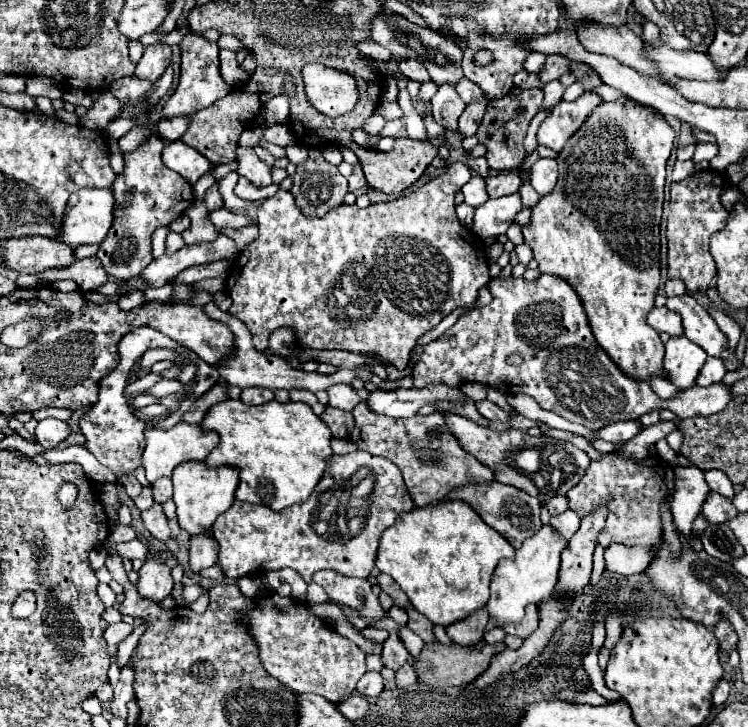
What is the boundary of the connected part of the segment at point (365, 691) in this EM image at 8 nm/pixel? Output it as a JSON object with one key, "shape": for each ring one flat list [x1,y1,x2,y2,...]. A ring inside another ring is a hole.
{"shape":[[367,671,357,683,357,691,365,697,377,697,383,691,383,677,379,673]]}

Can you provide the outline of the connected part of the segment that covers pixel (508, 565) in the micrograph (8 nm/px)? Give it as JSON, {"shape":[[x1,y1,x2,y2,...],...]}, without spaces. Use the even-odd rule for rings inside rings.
{"shape":[[543,525,539,533,523,541,523,547,515,553,513,559,499,561,491,579,491,597,487,603,487,611,491,617,495,617,499,627,521,621,525,615,525,605,551,599,557,585,561,551,565,549,565,545,567,545,565,537,555,533,551,525]]}

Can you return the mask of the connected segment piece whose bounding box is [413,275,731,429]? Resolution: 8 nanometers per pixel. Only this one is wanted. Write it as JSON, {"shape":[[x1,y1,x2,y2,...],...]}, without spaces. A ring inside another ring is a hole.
{"shape":[[541,275,535,281,525,281,523,277,499,277,493,279,489,285,493,295,493,301,489,305,461,315,457,323,449,331,445,331,445,335,425,347,413,367,413,381,417,389,433,383,445,383,457,389,465,383,479,381,483,385,503,391,505,395,531,395,541,405,541,409,553,411,565,417,567,421,581,423,589,429,603,429,605,425,617,421,639,419,641,415,651,413,655,409,669,409,679,419,711,415,723,411,725,405,731,401,731,389,723,383,713,383,709,387,695,385,693,389,677,391,669,399,659,399,651,391,647,381,635,381,633,377,625,375,595,341,579,295,561,277]]}

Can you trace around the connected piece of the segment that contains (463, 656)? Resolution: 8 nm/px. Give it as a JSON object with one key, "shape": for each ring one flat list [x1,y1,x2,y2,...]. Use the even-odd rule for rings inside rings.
{"shape":[[439,641,425,643,419,657,413,661,413,669,417,673,417,681,429,687,461,687,467,683,473,683,487,667,493,655,501,653,505,649,503,643,497,645,485,645,483,649,475,647,463,647,463,645,443,645]]}

